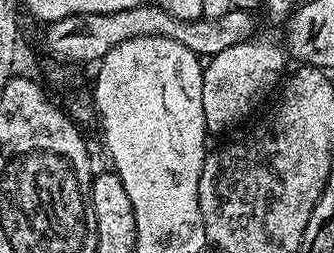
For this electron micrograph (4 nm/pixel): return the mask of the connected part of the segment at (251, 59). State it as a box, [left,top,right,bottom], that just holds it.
[201,36,289,135]

